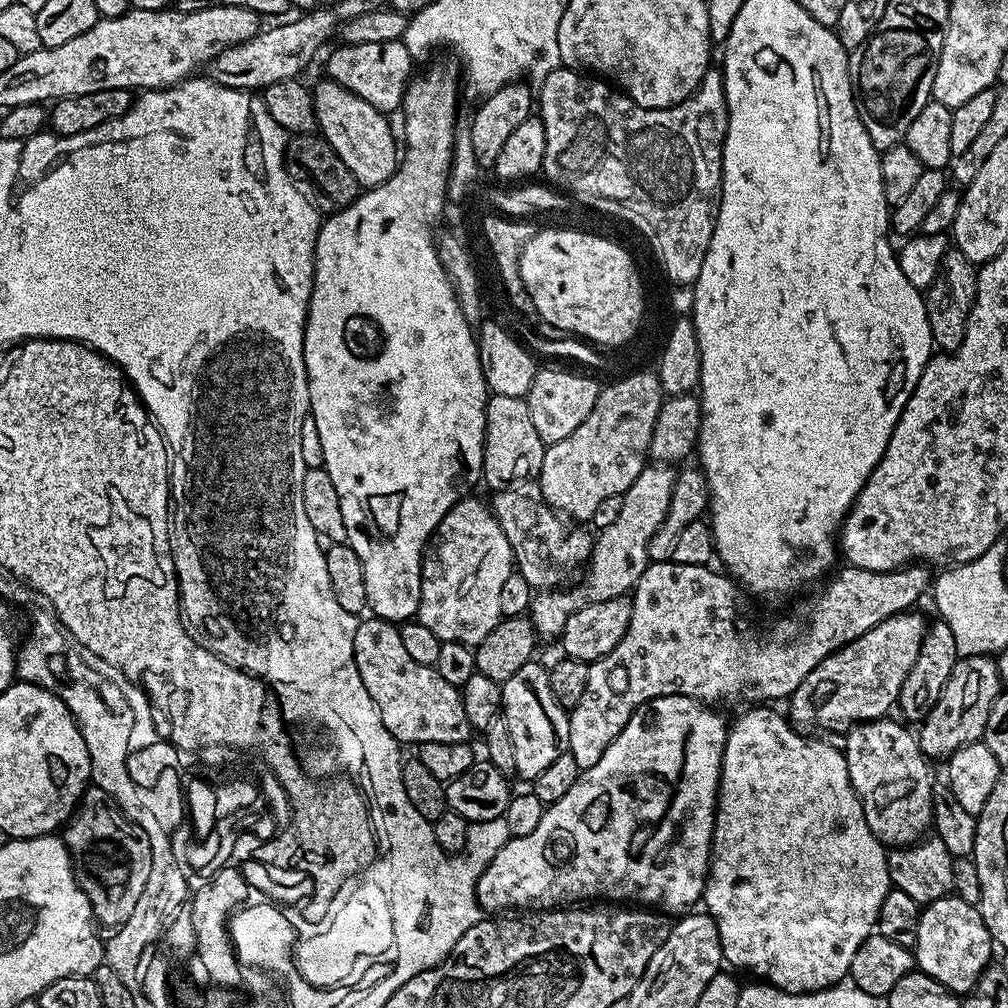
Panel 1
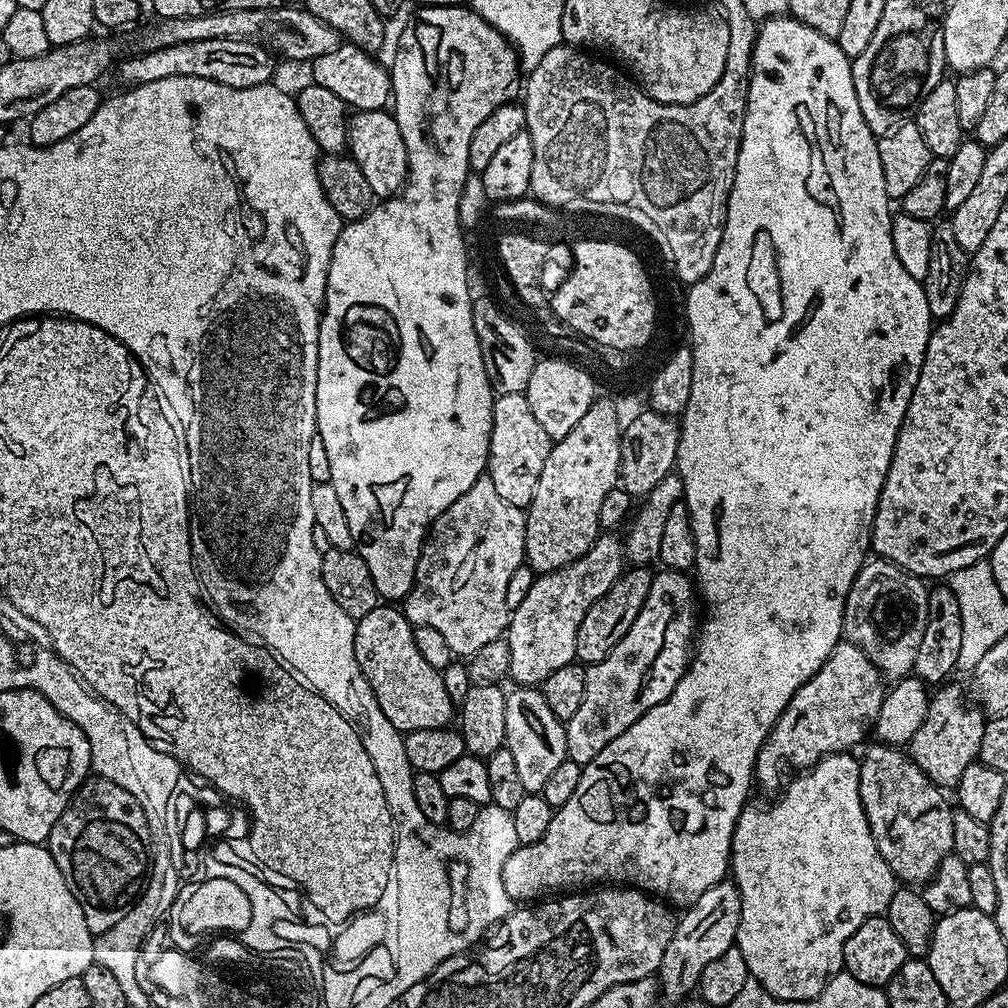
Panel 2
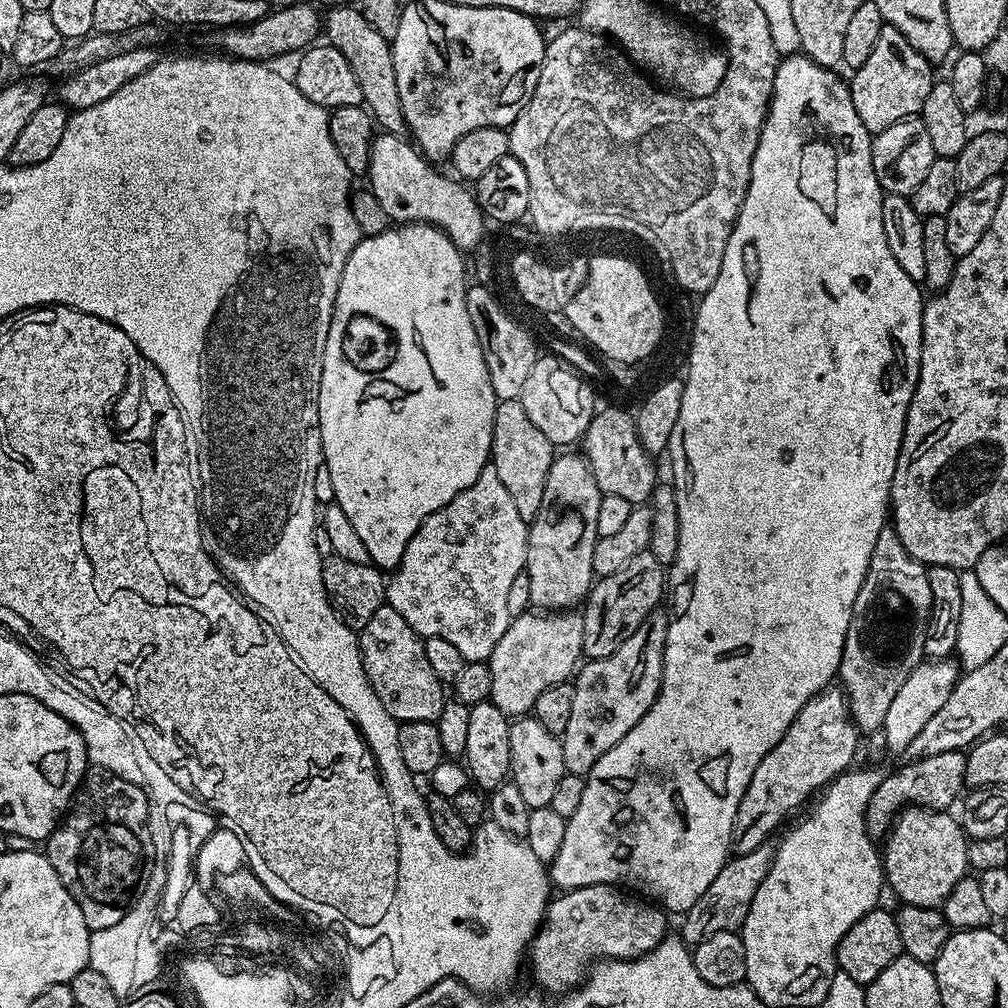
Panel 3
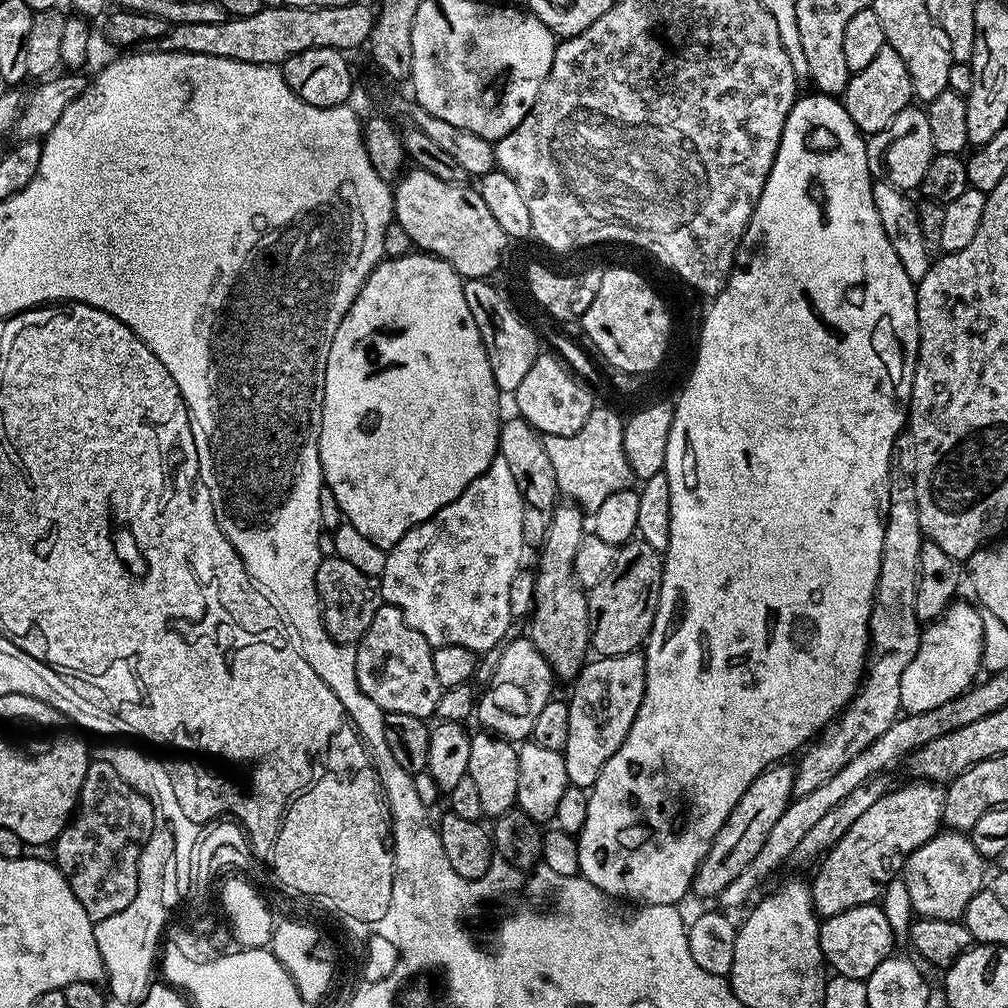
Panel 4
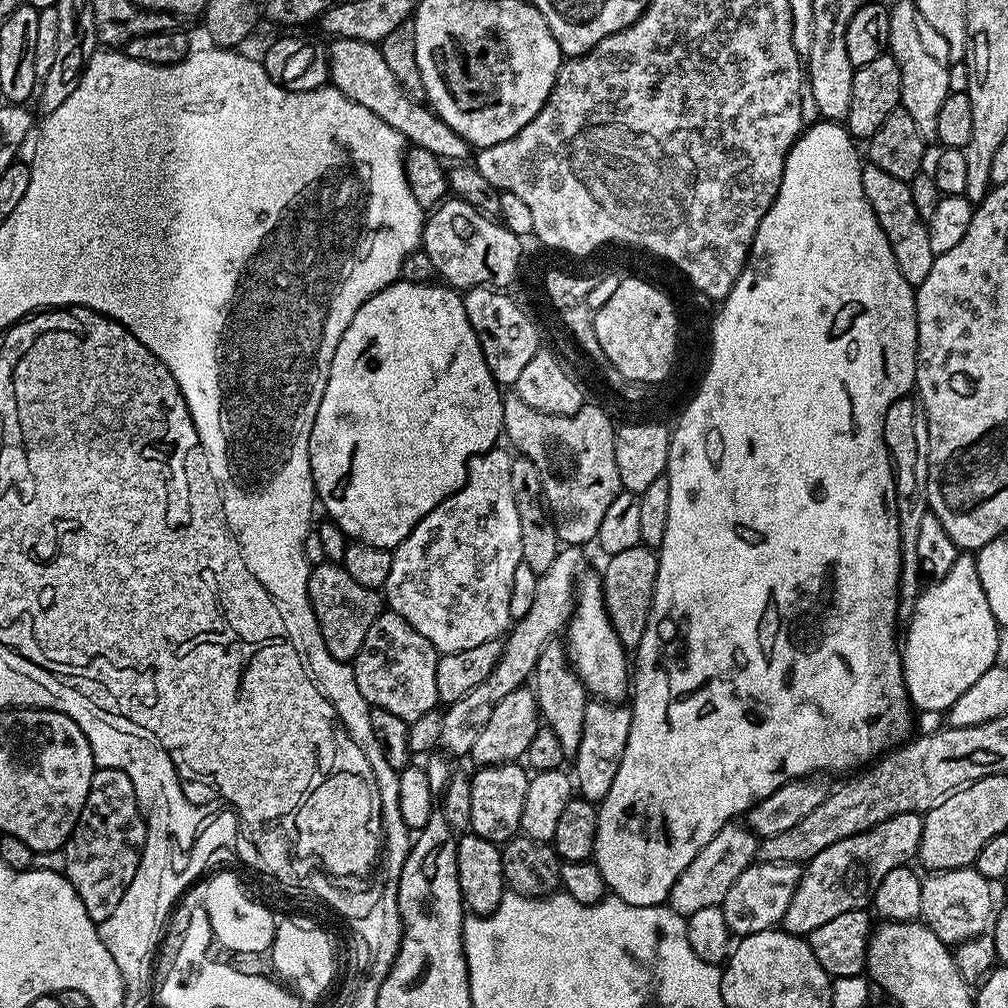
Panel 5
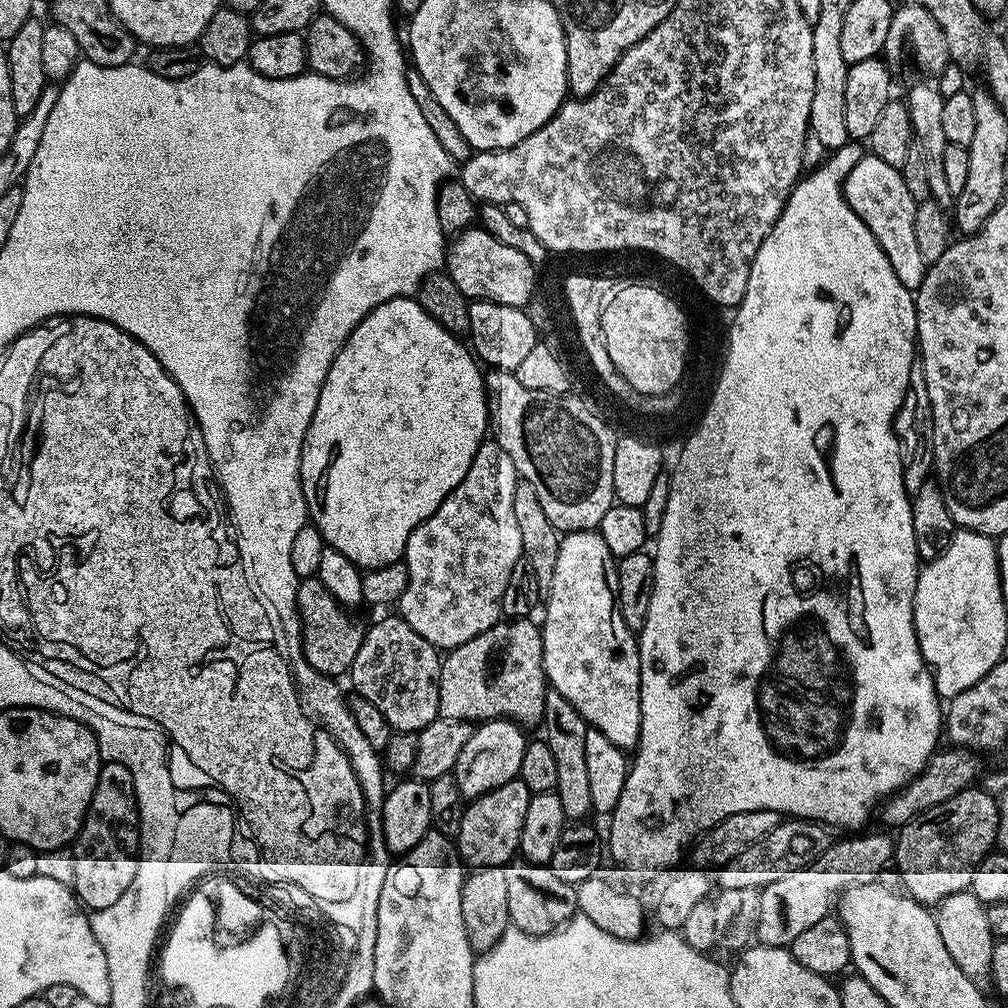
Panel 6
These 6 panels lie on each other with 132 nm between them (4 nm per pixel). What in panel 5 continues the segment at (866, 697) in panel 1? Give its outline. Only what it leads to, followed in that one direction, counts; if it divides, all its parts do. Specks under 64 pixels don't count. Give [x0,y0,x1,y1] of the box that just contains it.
[666,822,758,917]

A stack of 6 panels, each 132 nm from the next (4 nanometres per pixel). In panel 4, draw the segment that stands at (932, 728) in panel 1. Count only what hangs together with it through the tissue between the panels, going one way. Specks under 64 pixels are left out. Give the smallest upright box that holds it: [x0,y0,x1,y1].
[810,782,945,917]

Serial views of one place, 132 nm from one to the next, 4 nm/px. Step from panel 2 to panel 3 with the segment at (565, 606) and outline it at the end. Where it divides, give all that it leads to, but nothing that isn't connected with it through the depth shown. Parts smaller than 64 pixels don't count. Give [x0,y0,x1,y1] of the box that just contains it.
[486,610,584,718]

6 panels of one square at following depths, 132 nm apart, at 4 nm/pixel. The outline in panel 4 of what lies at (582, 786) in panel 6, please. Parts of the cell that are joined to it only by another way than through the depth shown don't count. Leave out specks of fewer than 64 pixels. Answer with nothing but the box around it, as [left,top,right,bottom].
[527,503,590,681]

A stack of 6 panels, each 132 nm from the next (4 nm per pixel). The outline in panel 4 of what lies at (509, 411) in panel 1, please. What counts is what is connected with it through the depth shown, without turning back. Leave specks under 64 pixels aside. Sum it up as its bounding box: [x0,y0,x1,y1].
[498,418,558,545]

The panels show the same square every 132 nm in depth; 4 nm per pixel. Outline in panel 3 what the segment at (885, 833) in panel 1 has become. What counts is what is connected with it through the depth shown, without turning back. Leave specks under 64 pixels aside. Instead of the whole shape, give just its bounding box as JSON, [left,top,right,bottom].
[882,806,969,908]

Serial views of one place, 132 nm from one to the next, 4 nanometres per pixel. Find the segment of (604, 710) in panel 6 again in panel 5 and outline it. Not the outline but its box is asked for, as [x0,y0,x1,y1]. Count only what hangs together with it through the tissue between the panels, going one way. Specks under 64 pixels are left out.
[566,571,630,702]

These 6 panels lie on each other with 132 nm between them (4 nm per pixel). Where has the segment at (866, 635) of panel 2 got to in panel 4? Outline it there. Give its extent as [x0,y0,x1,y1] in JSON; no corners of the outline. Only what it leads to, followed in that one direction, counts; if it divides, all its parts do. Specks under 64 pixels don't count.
[793,463,925,797]

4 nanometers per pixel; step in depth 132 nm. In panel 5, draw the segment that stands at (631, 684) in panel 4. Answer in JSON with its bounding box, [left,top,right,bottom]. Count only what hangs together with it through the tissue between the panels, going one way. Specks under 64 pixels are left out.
[574,699,631,802]

